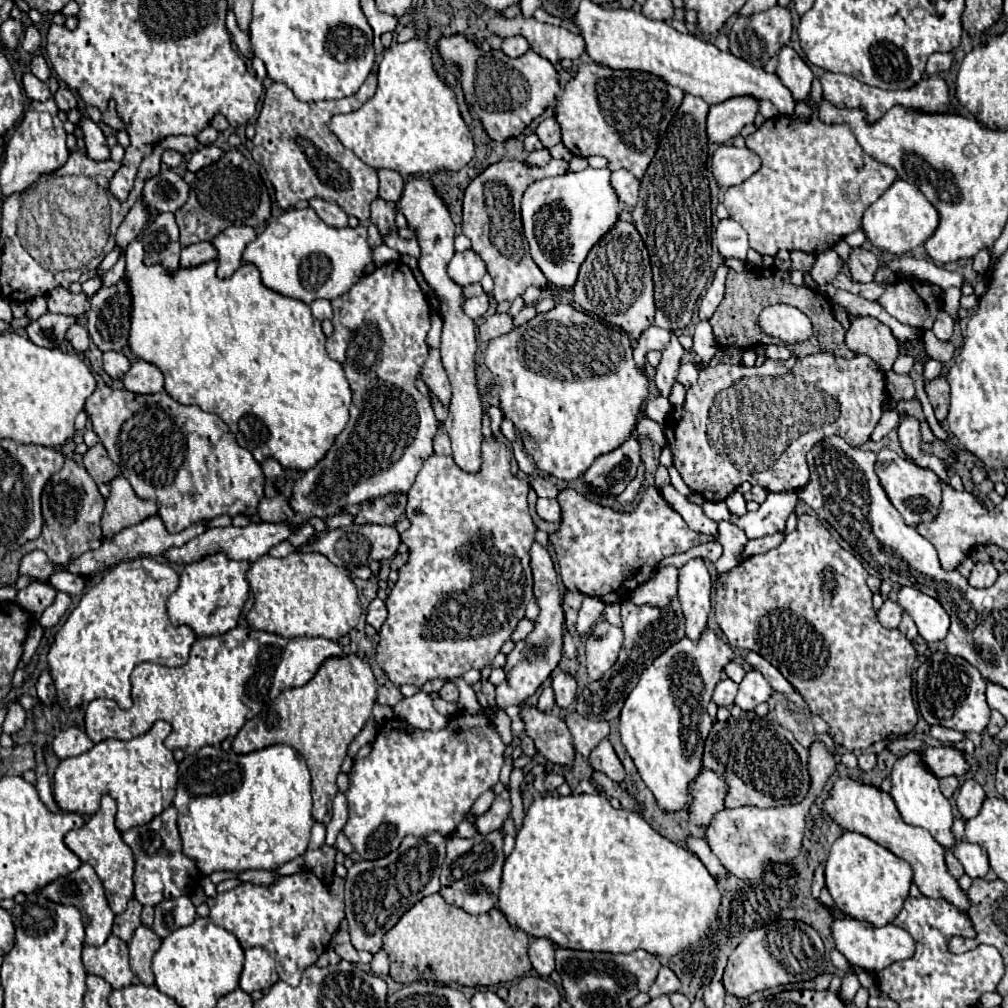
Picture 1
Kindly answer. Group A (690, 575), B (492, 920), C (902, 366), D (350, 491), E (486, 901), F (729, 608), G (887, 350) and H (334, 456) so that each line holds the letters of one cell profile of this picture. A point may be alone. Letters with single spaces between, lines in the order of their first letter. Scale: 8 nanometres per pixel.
A
B
C
D H
E
F
G

